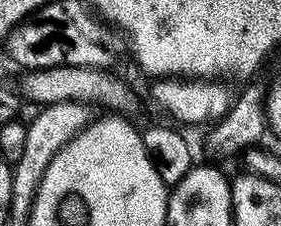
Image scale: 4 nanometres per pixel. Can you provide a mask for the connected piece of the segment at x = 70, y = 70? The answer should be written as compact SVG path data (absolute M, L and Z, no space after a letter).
M54 66L53 69L26 72L22 76L19 91L26 100L38 103L40 106L77 102L94 106L101 105L113 110L110 112L121 115L139 112L140 97L121 78L113 74L115 73L96 67Z

